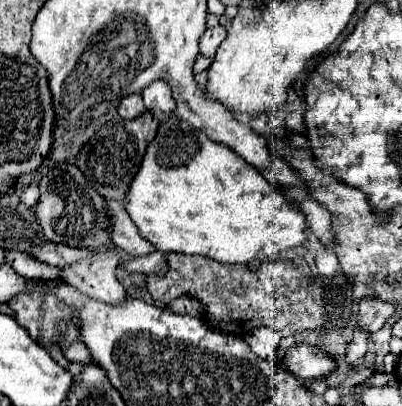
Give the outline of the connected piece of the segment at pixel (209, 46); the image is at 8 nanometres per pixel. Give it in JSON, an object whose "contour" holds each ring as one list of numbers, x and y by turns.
{"contour":[[213,27,213,29,207,29,199,41,199,51,201,55,205,57,213,57,217,47,221,45,221,41,225,39,227,35,227,29,225,27]]}

